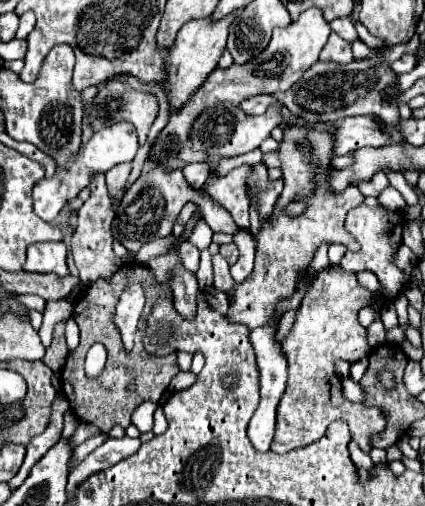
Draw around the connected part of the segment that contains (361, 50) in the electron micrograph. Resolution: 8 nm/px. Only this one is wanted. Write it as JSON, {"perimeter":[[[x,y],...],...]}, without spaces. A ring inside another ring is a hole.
{"perimeter":[[[353,40],[353,42],[351,42],[351,48],[353,48],[353,56],[355,56],[357,60],[367,58],[369,54],[373,54],[373,48],[367,46],[367,44],[361,42],[361,40]]]}

